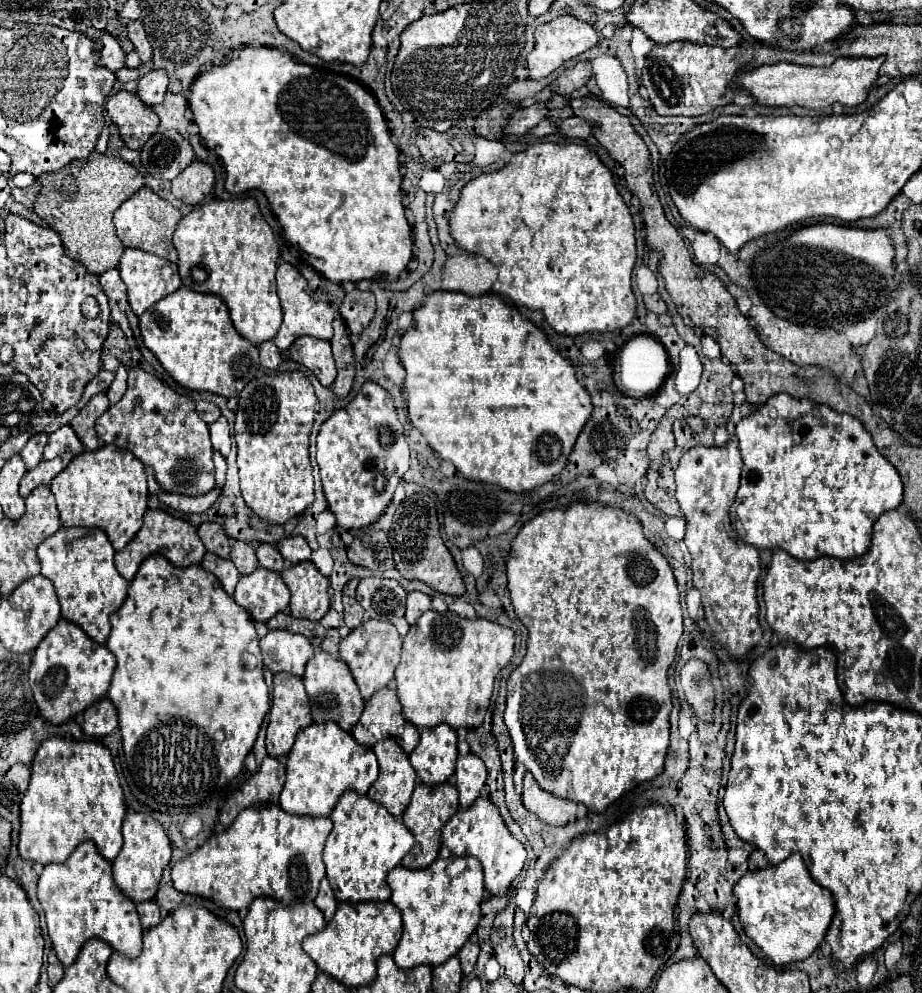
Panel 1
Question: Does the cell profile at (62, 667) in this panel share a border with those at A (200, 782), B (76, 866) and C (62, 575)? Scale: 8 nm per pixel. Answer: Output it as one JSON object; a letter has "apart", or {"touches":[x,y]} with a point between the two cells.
{"A":{"touches":[114,669]},"B":"apart","C":{"touches":[82,629]}}

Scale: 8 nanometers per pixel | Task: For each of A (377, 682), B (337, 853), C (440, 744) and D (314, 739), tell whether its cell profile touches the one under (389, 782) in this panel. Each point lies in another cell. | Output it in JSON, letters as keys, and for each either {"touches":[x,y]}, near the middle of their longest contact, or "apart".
{"A":"apart","B":{"touches":[384,806]},"C":{"touches":[413,767]},"D":{"touches":[378,769]}}

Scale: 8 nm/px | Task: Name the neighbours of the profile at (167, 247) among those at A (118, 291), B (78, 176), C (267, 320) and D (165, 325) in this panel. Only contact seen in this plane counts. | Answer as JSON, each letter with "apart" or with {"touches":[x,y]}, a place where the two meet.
{"A":"apart","B":{"touches":[113,214]},"C":{"touches":[172,239]},"D":"apart"}

